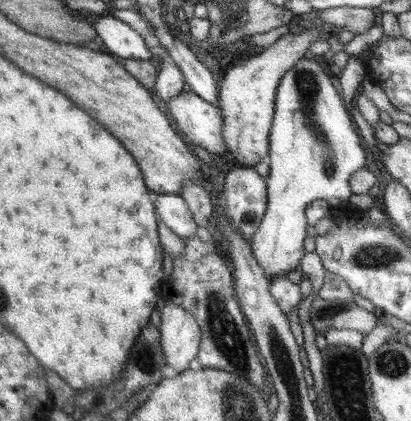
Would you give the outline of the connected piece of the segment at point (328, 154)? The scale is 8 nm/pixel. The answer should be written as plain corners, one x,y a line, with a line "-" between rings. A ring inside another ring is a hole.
314,59
298,61
280,81
276,95
276,112
273,115
272,131
269,133
270,174
269,182
269,211
266,211
261,227
258,228
251,243
251,251
256,262
270,278
284,278
288,272
295,271
301,264
304,251
304,239
308,237
310,229
308,220
308,207
313,201
328,200
337,207
349,202
352,195
350,177
354,171
367,167
366,151
362,147
362,140
358,129
354,127
348,111
344,109
342,97
338,89
332,85
332,79
324,73

